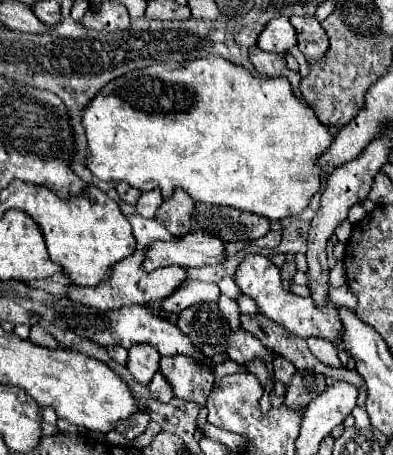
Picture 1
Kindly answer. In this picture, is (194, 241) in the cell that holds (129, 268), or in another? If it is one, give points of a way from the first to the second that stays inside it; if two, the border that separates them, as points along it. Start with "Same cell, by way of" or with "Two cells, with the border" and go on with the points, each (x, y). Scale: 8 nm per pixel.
Two cells, with the border (147, 247), (147, 253), (146, 255), (144, 255), (143, 260), (143, 268), (146, 271), (152, 272), (157, 268), (172, 265), (182, 266), (186, 269)

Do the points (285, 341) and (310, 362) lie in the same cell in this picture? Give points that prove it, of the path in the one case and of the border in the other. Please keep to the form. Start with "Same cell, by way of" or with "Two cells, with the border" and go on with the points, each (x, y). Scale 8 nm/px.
Same cell, by way of (300, 346), (309, 359)

